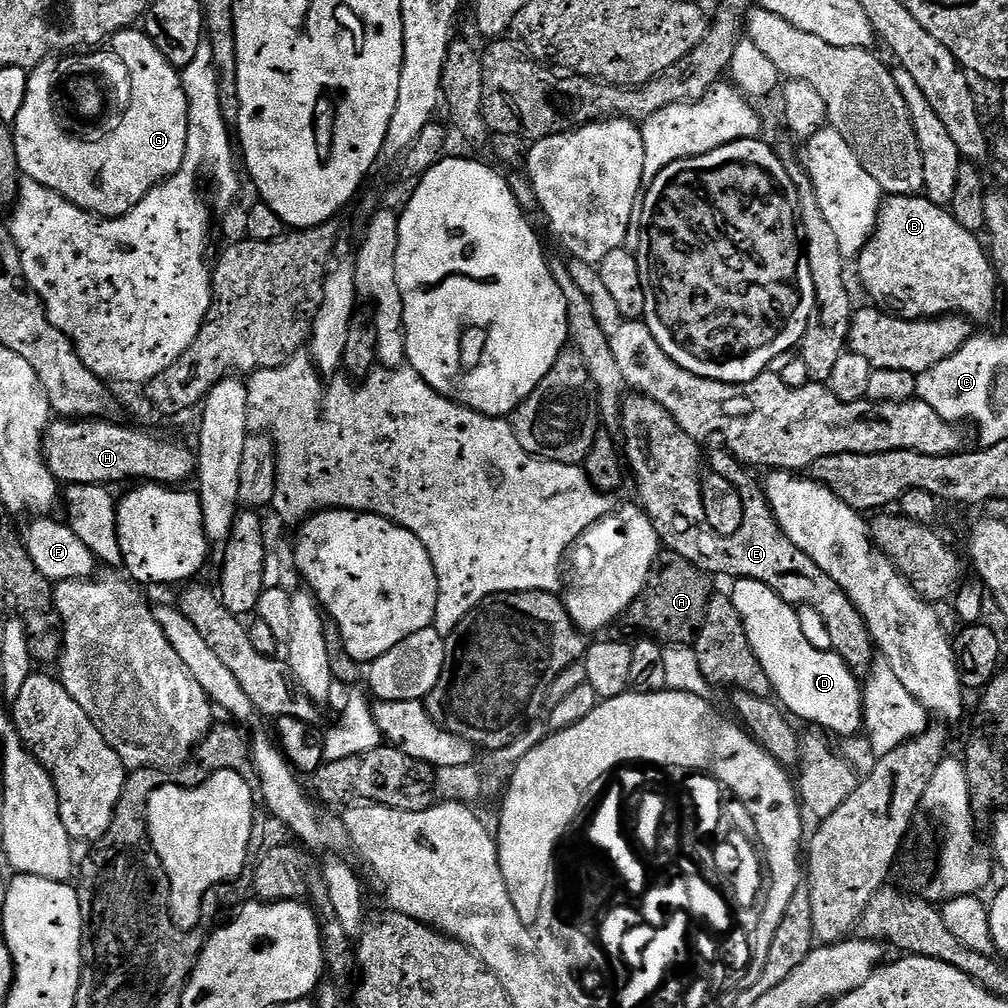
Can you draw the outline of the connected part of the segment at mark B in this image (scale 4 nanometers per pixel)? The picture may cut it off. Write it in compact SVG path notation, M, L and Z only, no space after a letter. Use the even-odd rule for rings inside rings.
M917 194L914 196L888 196L880 205L880 217L876 223L876 232L872 235L868 245L864 247L858 257L860 263L860 280L864 283L864 288L873 296L877 305L883 306L889 313L899 314L905 320L923 320L925 318L939 318L949 314L959 314L973 322L988 320L996 312L996 288L998 281L996 270L992 267L989 253L980 245L981 237L975 232L966 230L954 217L948 208L940 208L934 202L930 202L927 196Z

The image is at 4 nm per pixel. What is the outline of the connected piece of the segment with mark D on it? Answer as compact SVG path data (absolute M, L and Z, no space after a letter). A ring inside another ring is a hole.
M736 580L730 589L730 595L738 614L744 620L746 638L762 666L766 670L766 678L770 678L775 699L797 721L809 720L817 724L825 733L837 732L840 736L852 736L856 731L863 729L864 725L864 694L861 681L856 673L849 670L843 658L831 650L819 652L810 641L804 637L804 628L796 617L797 609L787 604L770 586L753 580Z

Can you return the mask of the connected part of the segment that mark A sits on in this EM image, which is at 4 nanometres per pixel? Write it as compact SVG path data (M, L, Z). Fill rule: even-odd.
M661 551L650 570L642 594L627 605L623 613L623 635L632 636L628 638L647 638L665 646L691 645L700 633L700 627L706 618L706 606L714 595L712 583L714 580L709 573L686 562L686 558L682 558L677 552Z

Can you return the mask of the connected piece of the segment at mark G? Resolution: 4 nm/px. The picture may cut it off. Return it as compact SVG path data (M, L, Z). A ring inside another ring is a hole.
M139 27L127 28L122 33L123 40L122 55L126 70L130 74L132 97L122 122L112 129L109 136L104 136L101 140L86 140L76 134L68 136L69 129L65 127L62 120L62 125L60 125L60 120L56 117L56 108L58 112L58 64L52 58L44 60L37 68L29 71L26 102L22 102L22 110L15 124L11 125L19 171L27 179L54 190L74 206L91 212L94 216L105 218L124 216L130 210L134 210L134 206L138 206L138 202L142 202L142 198L146 198L150 190L154 190L164 180L170 179L186 158L188 99L186 90L180 81L180 72Z

